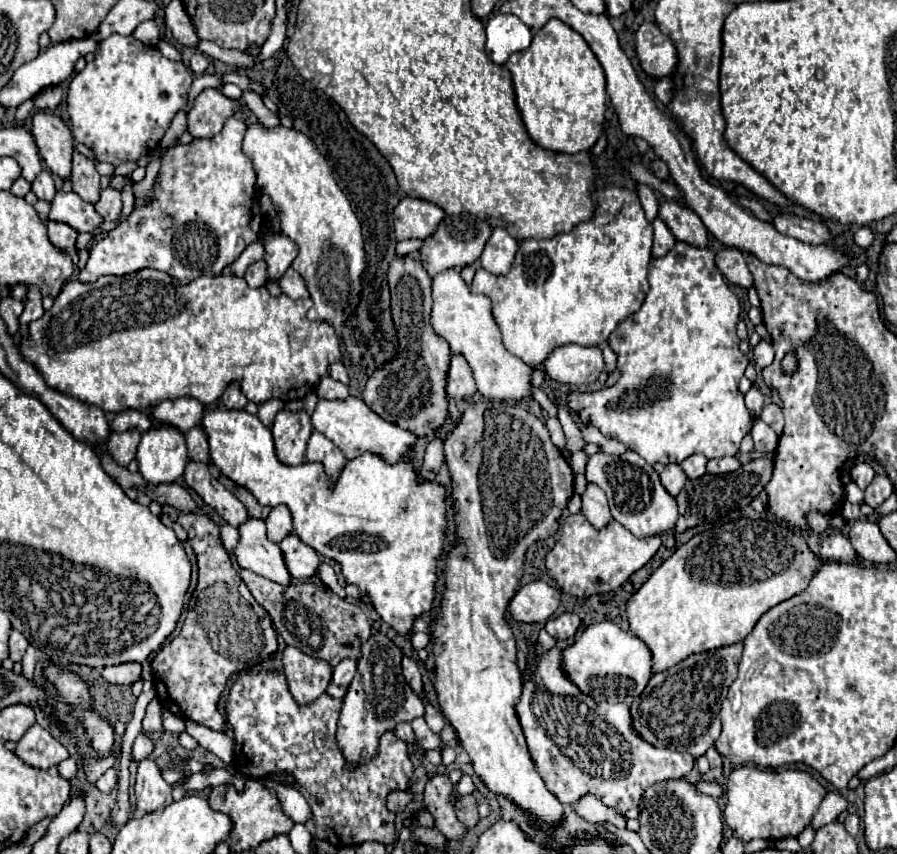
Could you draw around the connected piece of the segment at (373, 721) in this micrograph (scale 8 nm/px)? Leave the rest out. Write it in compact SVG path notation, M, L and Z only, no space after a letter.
M382 632L372 634L362 644L362 654L356 666L358 672L354 674L346 696L342 698L342 712L336 730L336 744L342 750L348 768L368 764L378 754L378 742L384 732L394 730L394 726L400 722L410 722L418 716L424 716L424 704L406 684L400 660L400 648Z

